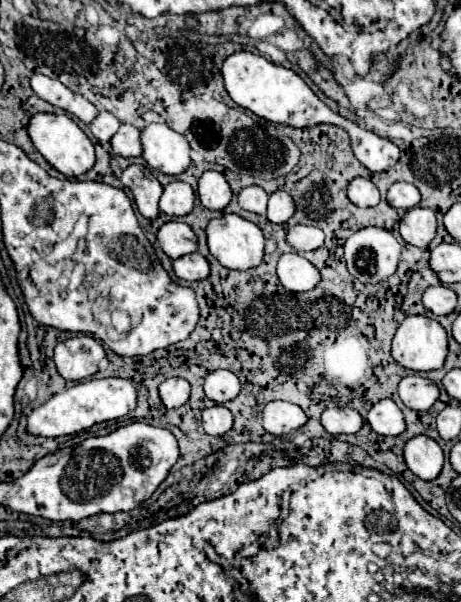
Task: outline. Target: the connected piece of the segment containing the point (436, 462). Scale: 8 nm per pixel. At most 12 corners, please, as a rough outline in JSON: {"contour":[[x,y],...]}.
{"contour":[[428,435],[404,447],[408,469],[432,481],[444,467],[442,447]]}

